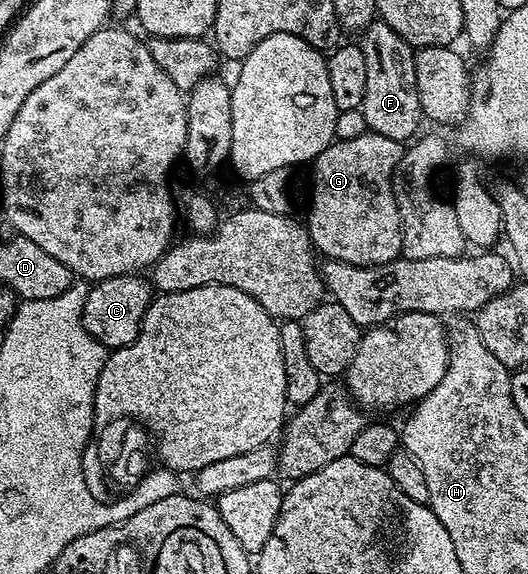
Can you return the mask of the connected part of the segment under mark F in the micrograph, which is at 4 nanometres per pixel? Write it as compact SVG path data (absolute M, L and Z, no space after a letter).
M379 18L373 19L363 29L363 36L362 47L366 54L366 98L363 109L368 127L386 138L411 141L421 131L419 128L422 121L418 82L414 74L416 52L413 45L406 43L389 24Z

